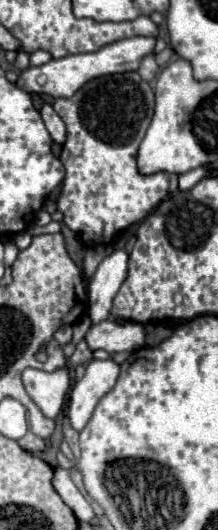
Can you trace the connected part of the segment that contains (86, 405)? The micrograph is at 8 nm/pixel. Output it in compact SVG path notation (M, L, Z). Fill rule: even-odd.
M111 358L93 360L87 366L85 376L79 382L75 382L69 396L67 416L73 430L81 432L81 428L85 428L85 424L93 414L93 408L113 388L117 376L119 376L119 364L115 364Z

